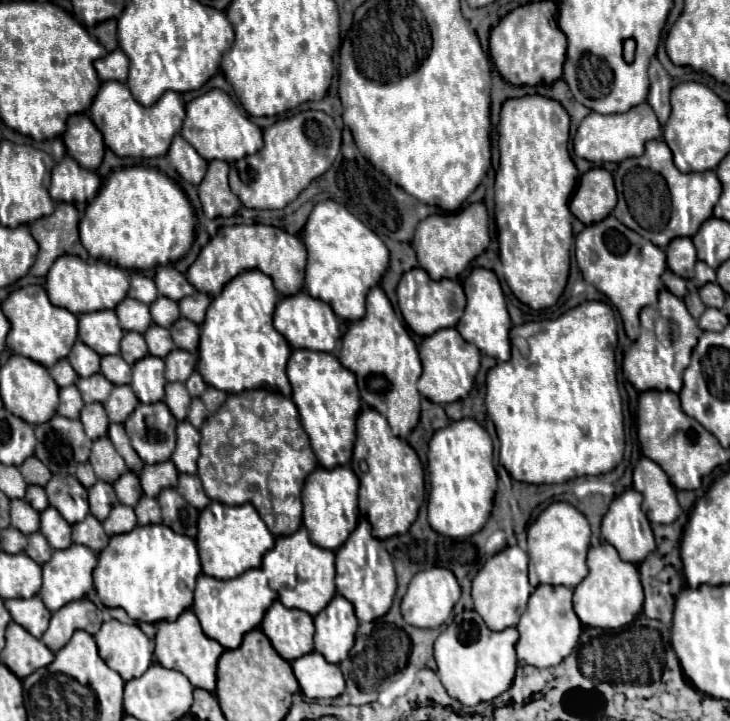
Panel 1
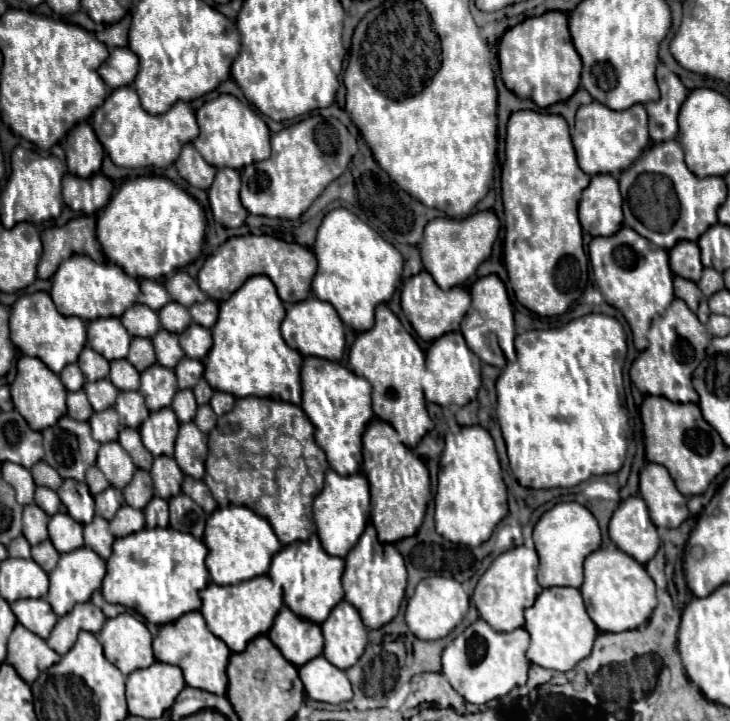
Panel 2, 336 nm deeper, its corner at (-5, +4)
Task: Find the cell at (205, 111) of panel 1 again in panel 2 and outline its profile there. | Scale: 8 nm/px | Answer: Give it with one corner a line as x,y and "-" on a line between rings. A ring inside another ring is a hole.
220,94
216,100
206,102
198,112
196,112
198,128
200,134
192,142
194,148
210,162
214,168
234,168
242,170
252,162
266,160
270,156
270,130
264,124
264,120
250,110
246,104
242,104
236,96
230,94

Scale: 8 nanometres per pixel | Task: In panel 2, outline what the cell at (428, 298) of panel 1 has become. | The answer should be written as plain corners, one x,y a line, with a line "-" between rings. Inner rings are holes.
426,270
412,276
402,286
402,310
408,322
412,324
414,332
426,342
432,342
440,338
442,334
456,332
468,308
470,308
470,294
464,288
454,288
454,290
444,292

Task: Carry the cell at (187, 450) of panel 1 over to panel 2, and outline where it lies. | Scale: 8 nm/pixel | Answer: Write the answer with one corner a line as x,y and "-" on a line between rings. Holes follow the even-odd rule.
194,422
180,424
174,454
180,470
196,480
202,480
206,454
208,454
208,436
202,434
198,426
194,426

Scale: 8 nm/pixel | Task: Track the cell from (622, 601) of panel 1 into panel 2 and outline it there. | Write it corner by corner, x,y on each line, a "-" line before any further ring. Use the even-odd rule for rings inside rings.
600,548
584,562
584,584
580,588
588,616
602,632
634,630
636,620
640,626
650,618
656,608
656,586
646,568
618,548

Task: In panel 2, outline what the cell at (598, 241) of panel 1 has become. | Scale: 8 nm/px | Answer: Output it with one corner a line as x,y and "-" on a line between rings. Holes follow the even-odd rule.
624,226
620,232
608,238
594,238
588,246
590,264
594,270
596,286
600,288
604,300
620,310
630,324
634,346
644,350
648,346
648,330
654,316
664,316
666,308
674,300
672,292
672,270
668,266
668,252
658,250
650,240
642,238
638,232

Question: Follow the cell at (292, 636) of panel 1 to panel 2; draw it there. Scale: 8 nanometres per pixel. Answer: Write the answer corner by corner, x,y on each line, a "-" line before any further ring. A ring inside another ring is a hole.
282,606
274,626
268,632
268,638
274,642
274,646
278,646
282,656
298,668
320,656
324,648
320,626
298,618
288,606

